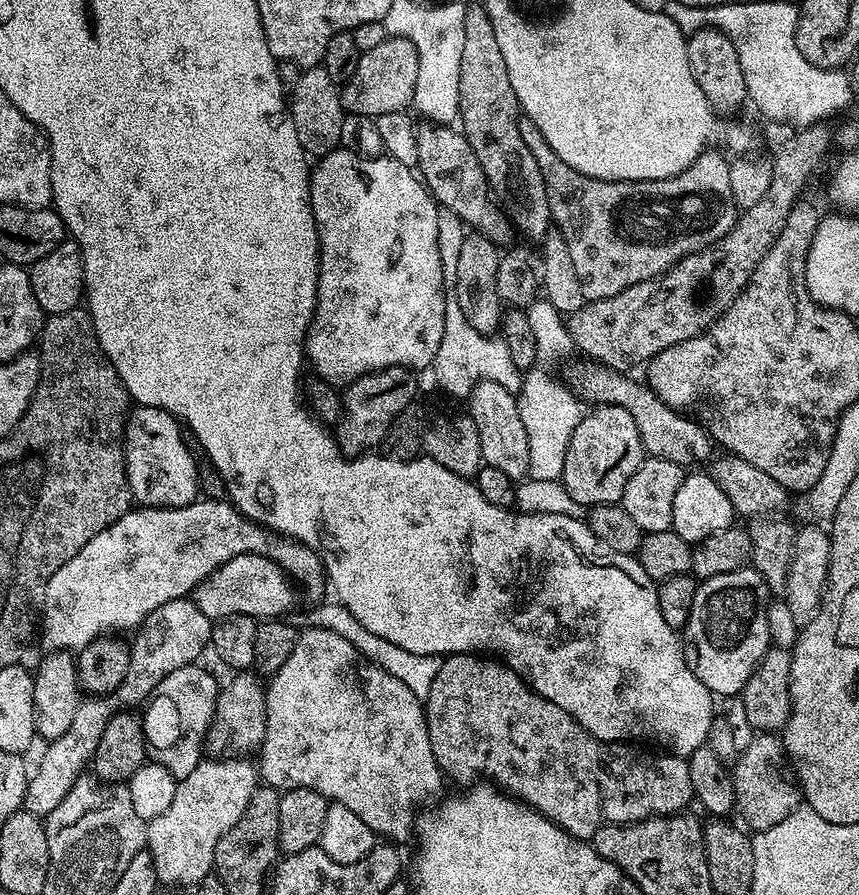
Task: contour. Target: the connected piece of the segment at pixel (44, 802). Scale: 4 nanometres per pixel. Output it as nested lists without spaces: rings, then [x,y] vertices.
[[[192,598],[166,602],[166,606],[158,606],[158,610],[151,612],[131,637],[133,640],[130,640],[130,670],[126,670],[122,686],[118,686],[118,690],[110,696],[81,699],[66,734],[62,734],[62,738],[51,741],[45,747],[48,749],[41,754],[40,765],[31,773],[24,795],[23,811],[44,818],[54,810],[54,806],[60,805],[62,798],[70,794],[76,779],[85,775],[86,769],[91,765],[98,750],[98,742],[102,742],[102,730],[106,730],[112,715],[143,705],[158,686],[158,682],[166,678],[166,674],[174,674],[174,670],[182,666],[197,663],[204,648],[206,652],[211,645],[213,627],[213,621],[208,620],[202,610],[198,610],[196,601]]]

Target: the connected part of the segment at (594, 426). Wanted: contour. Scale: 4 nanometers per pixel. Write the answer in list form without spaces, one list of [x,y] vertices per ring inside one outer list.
[[[601,404],[593,407],[584,415],[582,422],[578,422],[566,450],[562,481],[575,502],[585,506],[619,504],[626,482],[630,482],[630,474],[638,470],[645,458],[634,417],[622,406]]]

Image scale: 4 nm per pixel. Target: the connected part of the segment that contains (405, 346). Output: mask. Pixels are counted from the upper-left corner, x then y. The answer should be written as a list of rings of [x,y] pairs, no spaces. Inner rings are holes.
[[[343,146],[330,154],[319,157],[310,172],[310,202],[314,222],[320,239],[320,273],[318,274],[318,294],[316,309],[312,315],[312,324],[308,327],[306,356],[316,367],[316,376],[328,384],[347,386],[367,372],[377,372],[383,368],[427,369],[436,360],[438,346],[442,346],[442,326],[446,322],[444,305],[444,279],[442,278],[442,258],[438,258],[438,214],[441,209],[432,199],[431,192],[424,186],[424,181],[413,169],[402,162],[381,154],[375,158],[360,156]]]

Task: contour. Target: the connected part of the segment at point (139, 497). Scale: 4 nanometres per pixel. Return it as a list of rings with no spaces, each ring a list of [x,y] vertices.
[[[136,406],[124,425],[124,461],[135,503],[149,508],[181,508],[193,504],[200,492],[198,463],[175,416],[161,408]]]

